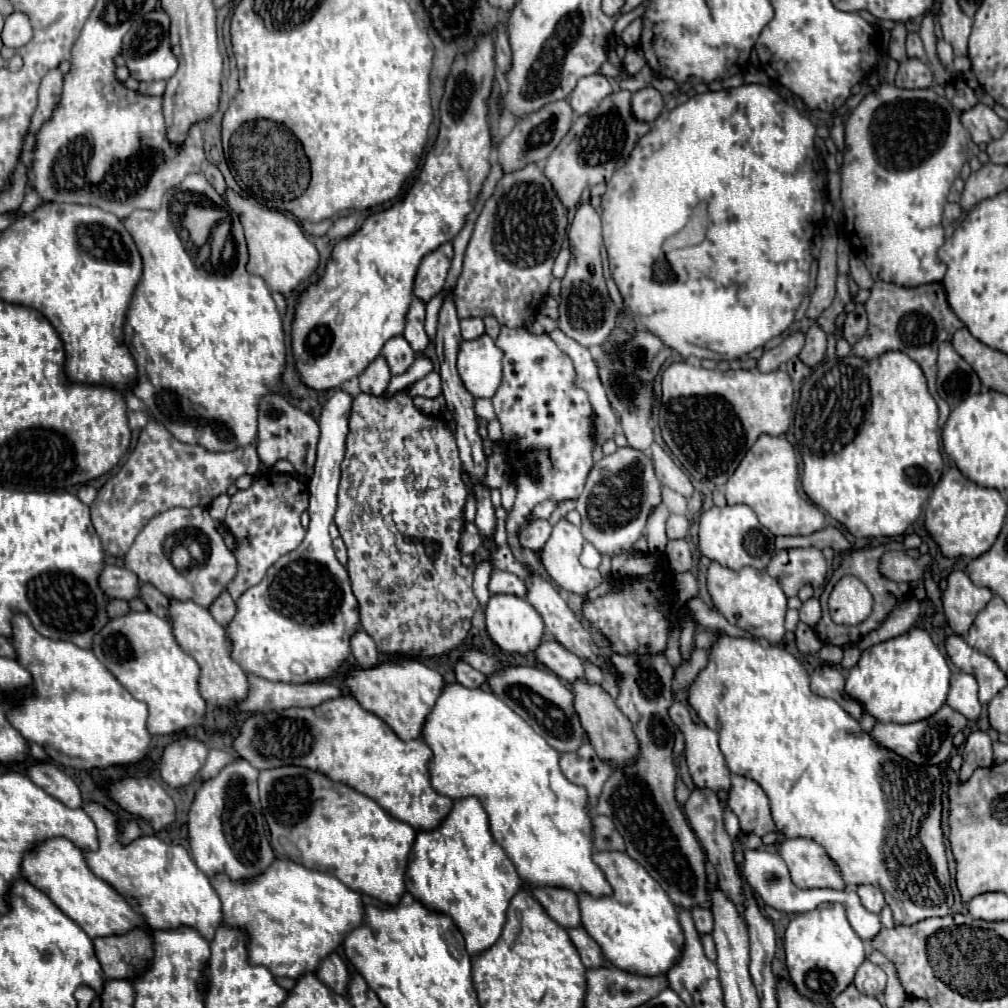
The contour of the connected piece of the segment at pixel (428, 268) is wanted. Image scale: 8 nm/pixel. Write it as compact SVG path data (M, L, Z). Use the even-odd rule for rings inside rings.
M447 242L445 246L439 246L437 250L433 250L421 260L415 276L415 284L413 284L413 294L421 302L429 302L435 294L443 290L451 260L453 260L451 242Z

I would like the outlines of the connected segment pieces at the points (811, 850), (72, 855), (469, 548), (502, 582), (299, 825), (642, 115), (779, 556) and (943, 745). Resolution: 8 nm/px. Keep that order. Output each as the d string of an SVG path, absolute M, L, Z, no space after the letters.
M793 838L781 842L779 854L789 866L793 884L797 888L845 890L845 882L837 862L825 852L823 846L811 840Z
M49 838L29 850L21 862L21 876L45 892L73 922L85 930L89 938L123 934L133 926L145 926L145 930L151 930L115 888L89 870L83 852L67 838Z
M465 522L463 530L461 530L461 538L459 538L459 550L461 554L473 554L479 546L481 546L483 538L481 538L481 532L477 528L475 522Z
M493 570L491 578L489 578L489 592L491 594L525 596L525 582L505 570Z
M301 766L261 770L259 796L271 832L271 848L277 856L333 874L351 890L385 904L393 906L401 900L407 856L417 834L407 822L387 814L369 796Z
M643 88L633 94L631 110L641 122L653 122L663 108L663 96L655 88Z
M813 546L779 550L765 570L769 576L777 578L777 582L783 586L785 596L789 598L797 596L803 584L819 588L827 578L827 562L823 558L823 552Z
M945 704L937 714L933 714L927 720L921 720L921 722L913 722L913 724L893 724L893 722L875 724L875 728L871 730L871 738L879 746L899 754L901 758L905 758L913 764L931 764L931 766L939 764L939 766L943 766L949 760L949 754L953 750L953 736L959 730L963 730L965 724L967 724L967 718L957 714L953 708L949 708Z

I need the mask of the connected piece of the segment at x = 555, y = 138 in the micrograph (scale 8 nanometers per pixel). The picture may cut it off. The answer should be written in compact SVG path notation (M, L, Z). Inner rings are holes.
M567 100L553 102L553 106L545 106L545 110L539 110L537 114L531 114L525 120L519 120L515 128L511 130L511 134L503 138L503 142L497 148L497 160L503 172L511 174L529 164L539 164L543 158L547 158L557 148L561 138L569 132L571 124L573 124L573 110Z

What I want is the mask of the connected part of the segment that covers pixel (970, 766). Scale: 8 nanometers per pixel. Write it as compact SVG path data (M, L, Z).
M977 730L971 732L965 740L963 748L963 764L959 770L959 780L967 782L977 766L991 766L993 764L993 750L991 750L991 738Z

